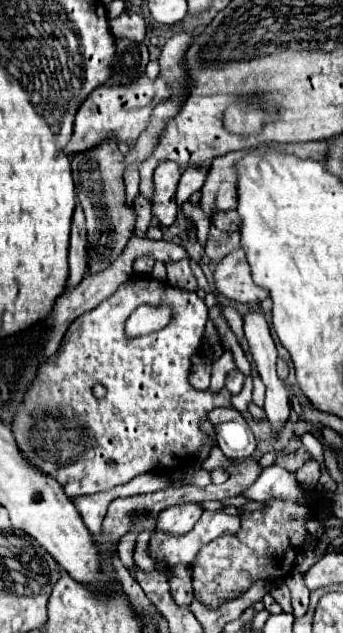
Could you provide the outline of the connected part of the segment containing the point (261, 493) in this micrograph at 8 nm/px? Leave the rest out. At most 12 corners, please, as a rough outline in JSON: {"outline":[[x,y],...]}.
{"outline":[[269,465],[243,497],[249,501],[307,499],[295,475]]}

